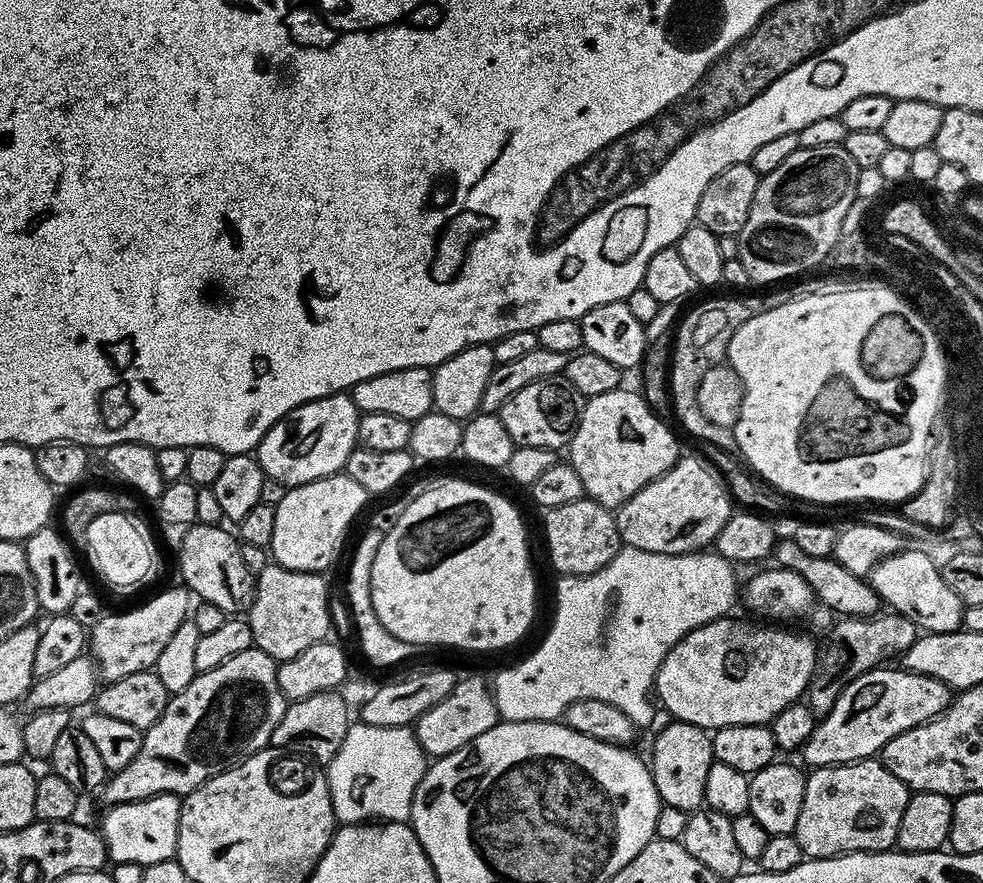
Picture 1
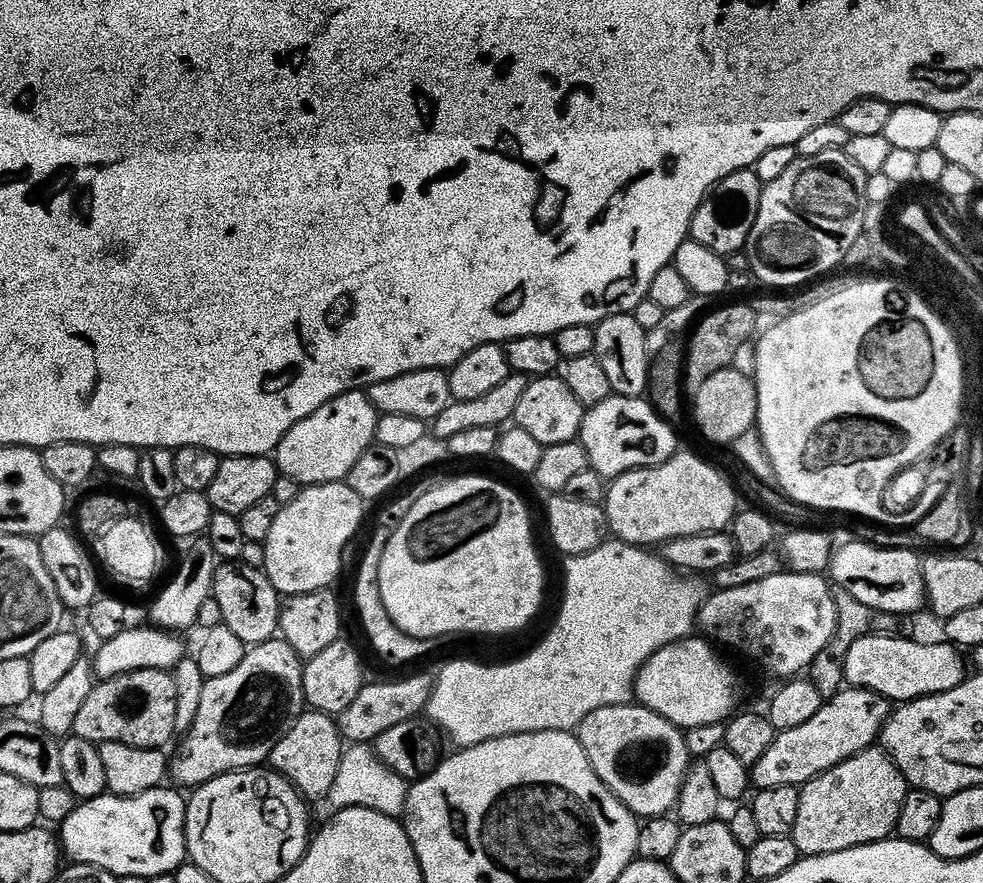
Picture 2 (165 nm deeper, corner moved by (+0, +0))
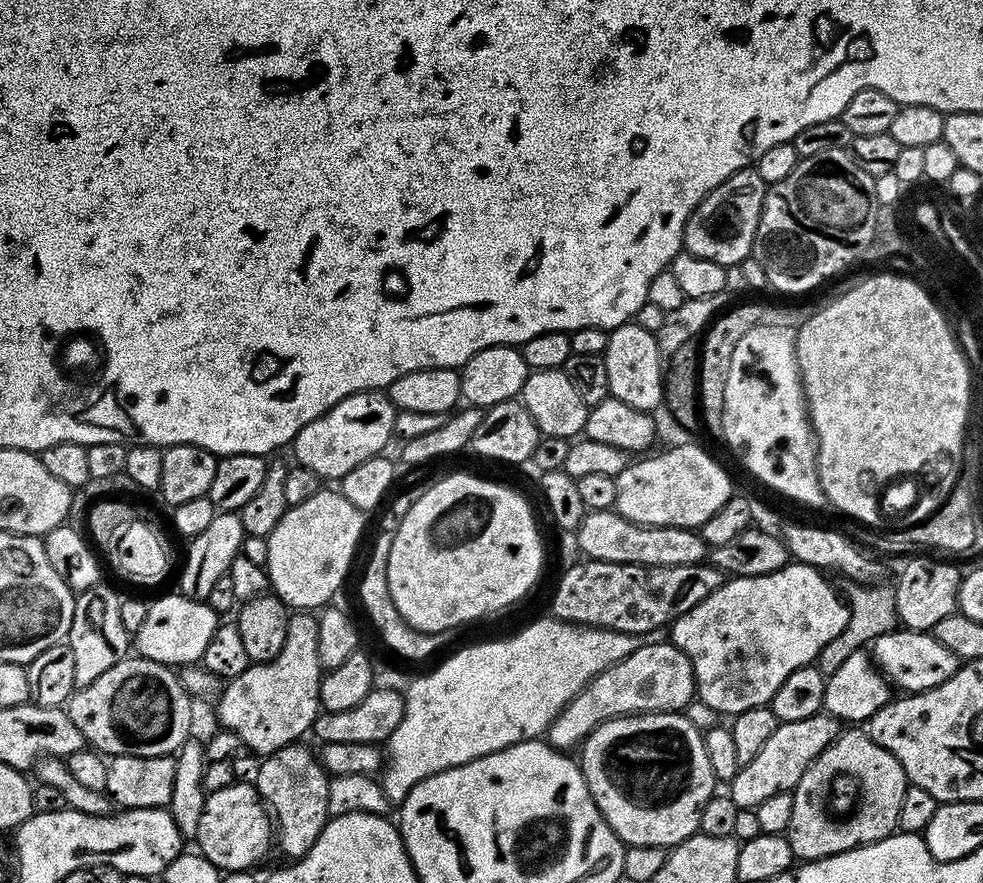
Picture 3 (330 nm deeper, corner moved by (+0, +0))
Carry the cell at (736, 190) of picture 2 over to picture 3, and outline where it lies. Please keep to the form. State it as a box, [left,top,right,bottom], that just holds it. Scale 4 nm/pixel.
[683,166,768,266]

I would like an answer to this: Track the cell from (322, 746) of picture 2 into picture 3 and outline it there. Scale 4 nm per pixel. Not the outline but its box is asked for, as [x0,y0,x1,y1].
[254,742,329,858]

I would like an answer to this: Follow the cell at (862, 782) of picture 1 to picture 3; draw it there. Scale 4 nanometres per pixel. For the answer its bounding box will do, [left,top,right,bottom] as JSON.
[786,731,908,862]

